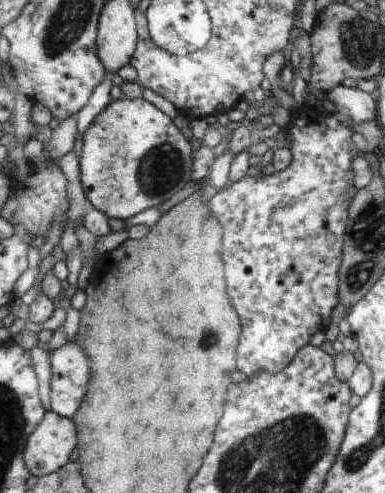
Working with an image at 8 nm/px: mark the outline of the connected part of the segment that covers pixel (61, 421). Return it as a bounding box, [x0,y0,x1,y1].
[26,411,80,477]

